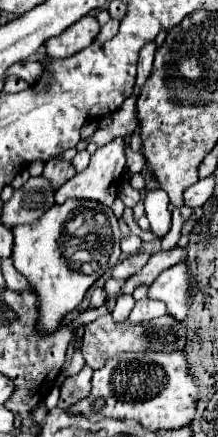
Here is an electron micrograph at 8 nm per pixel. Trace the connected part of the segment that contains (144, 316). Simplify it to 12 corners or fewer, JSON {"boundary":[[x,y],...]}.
{"boundary":[[150,299],[136,301],[128,323],[138,325],[162,317],[166,305]]}

